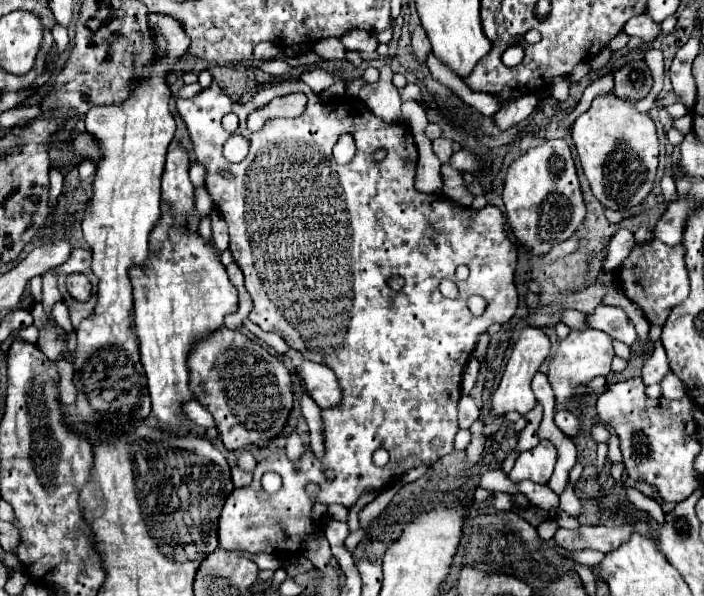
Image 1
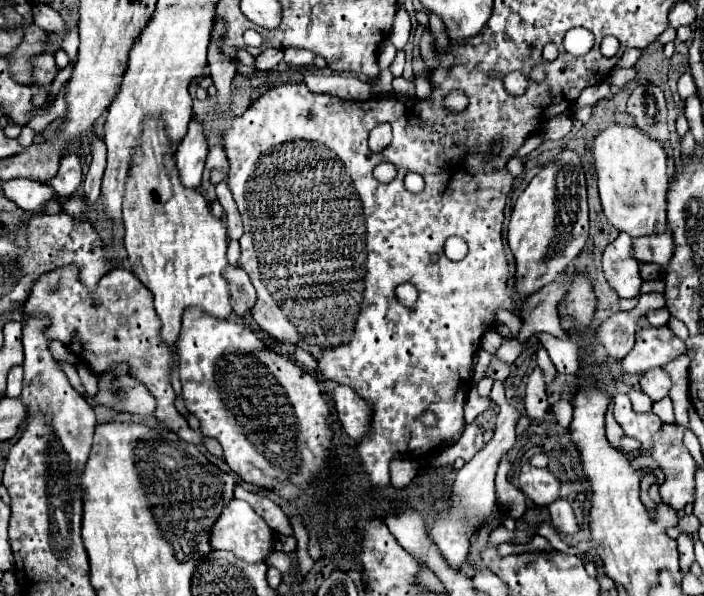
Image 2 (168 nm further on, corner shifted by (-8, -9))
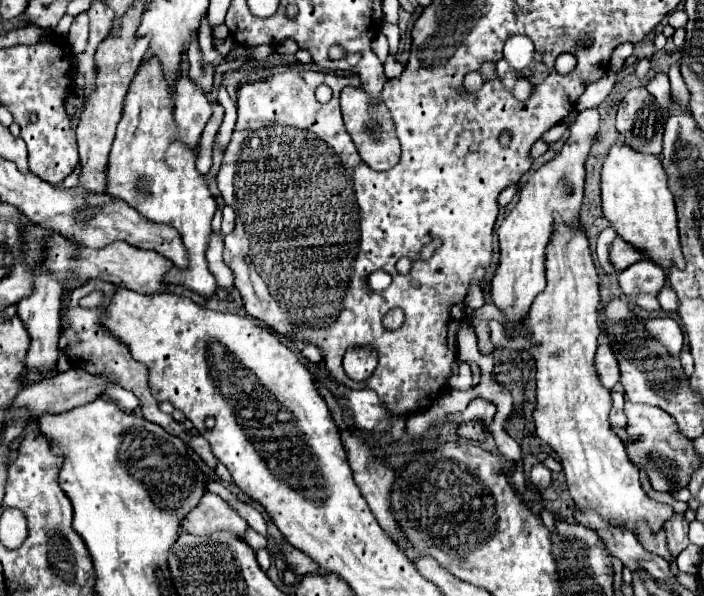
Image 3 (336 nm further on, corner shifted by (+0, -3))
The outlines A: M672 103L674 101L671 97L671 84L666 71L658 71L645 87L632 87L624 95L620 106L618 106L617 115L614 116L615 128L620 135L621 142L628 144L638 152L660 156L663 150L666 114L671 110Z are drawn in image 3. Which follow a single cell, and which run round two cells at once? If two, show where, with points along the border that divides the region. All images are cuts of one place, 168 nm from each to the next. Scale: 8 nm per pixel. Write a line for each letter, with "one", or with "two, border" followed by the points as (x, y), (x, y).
A: two, border (646, 87), (647, 91), (666, 113)

